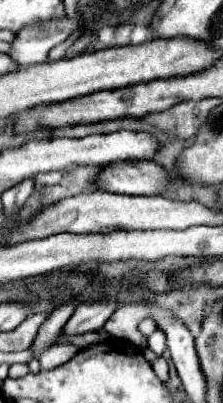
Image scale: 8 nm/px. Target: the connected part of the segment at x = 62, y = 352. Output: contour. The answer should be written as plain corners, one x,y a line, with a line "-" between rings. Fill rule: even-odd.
63,344
63,346
51,346
49,350
43,350
37,358
39,358
43,370
51,370
51,368
57,368
57,366
69,362
75,356
75,352
77,352
77,348
73,344

